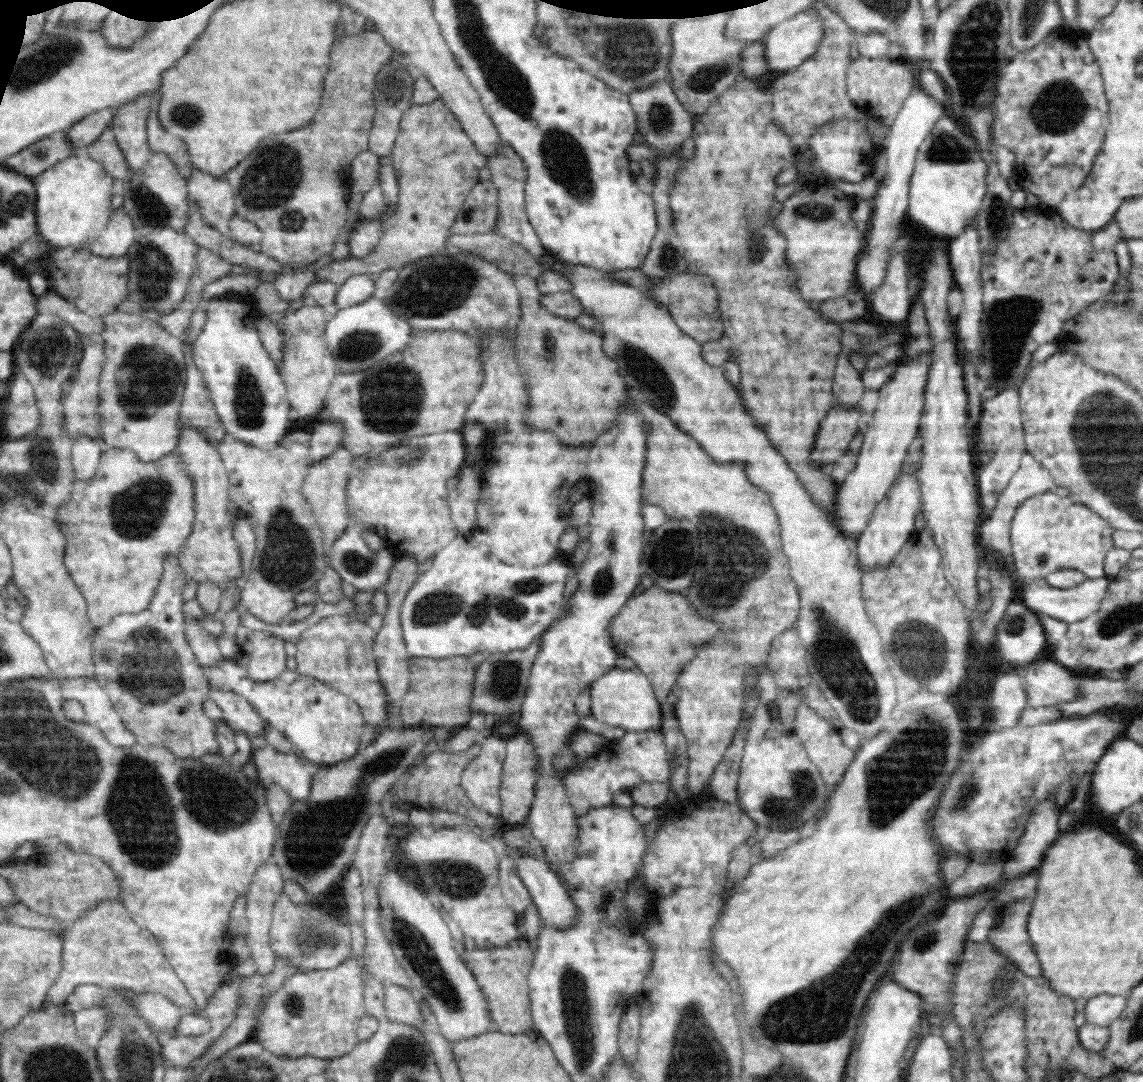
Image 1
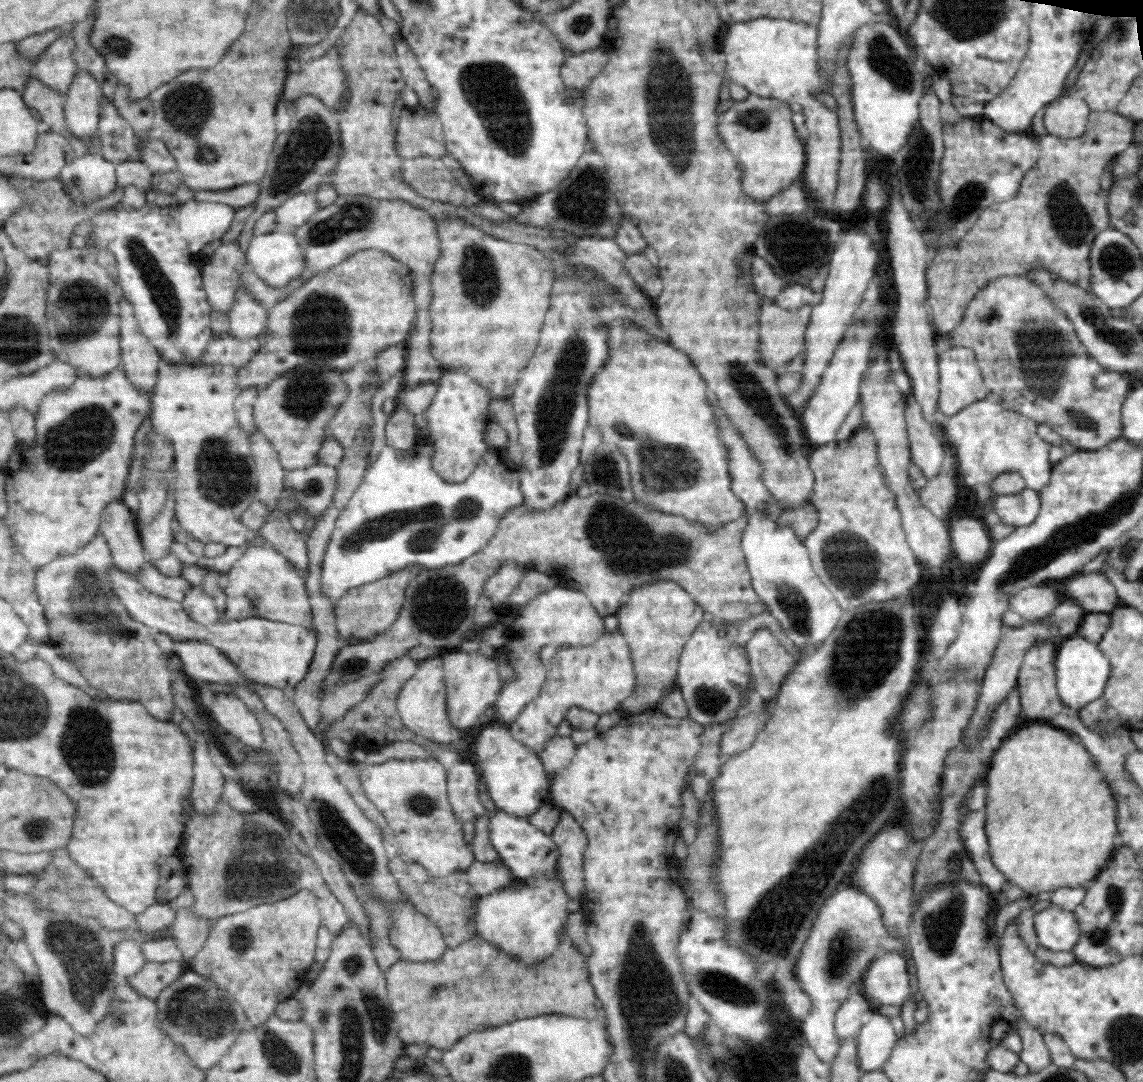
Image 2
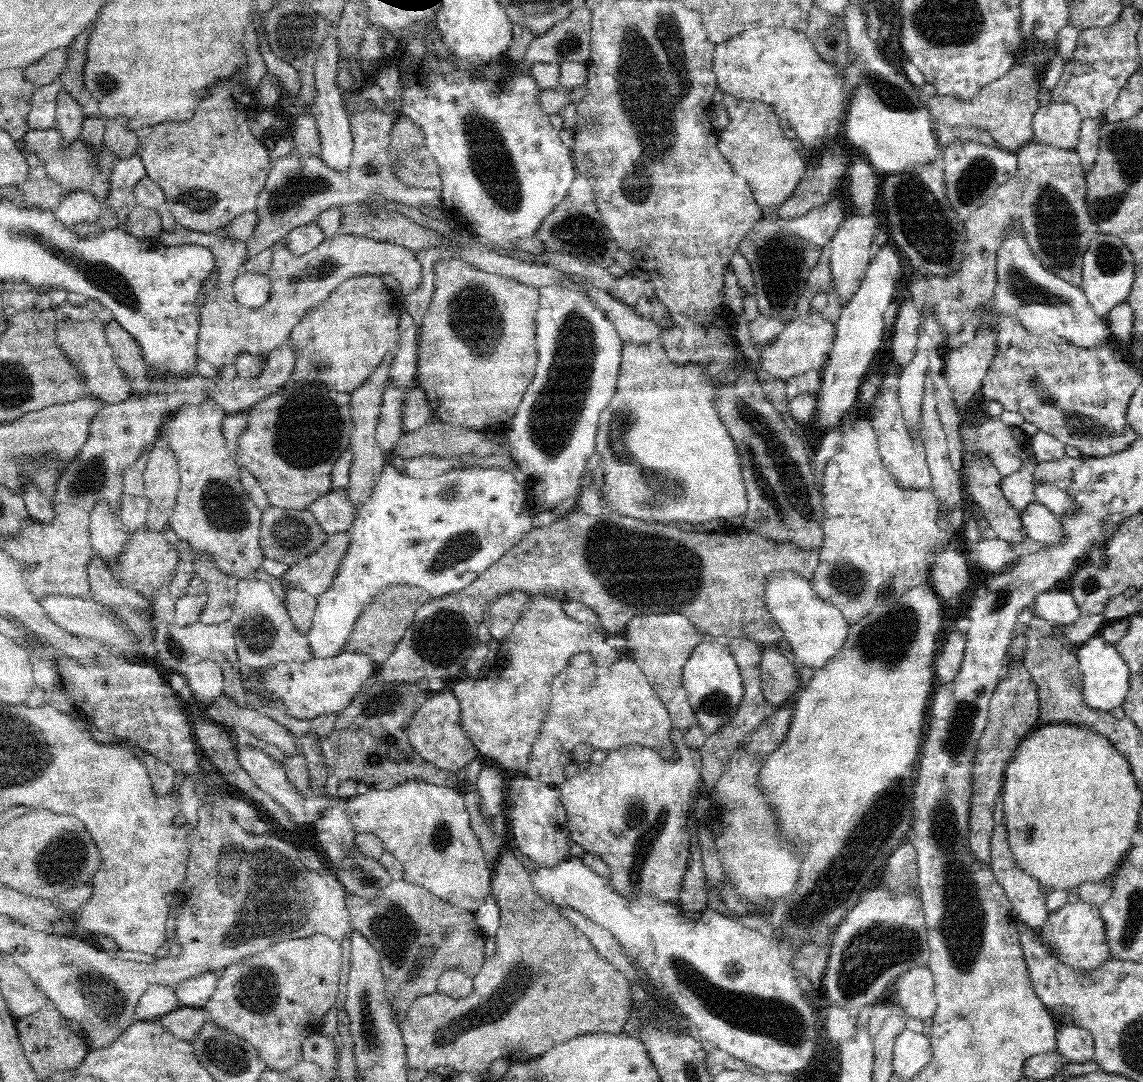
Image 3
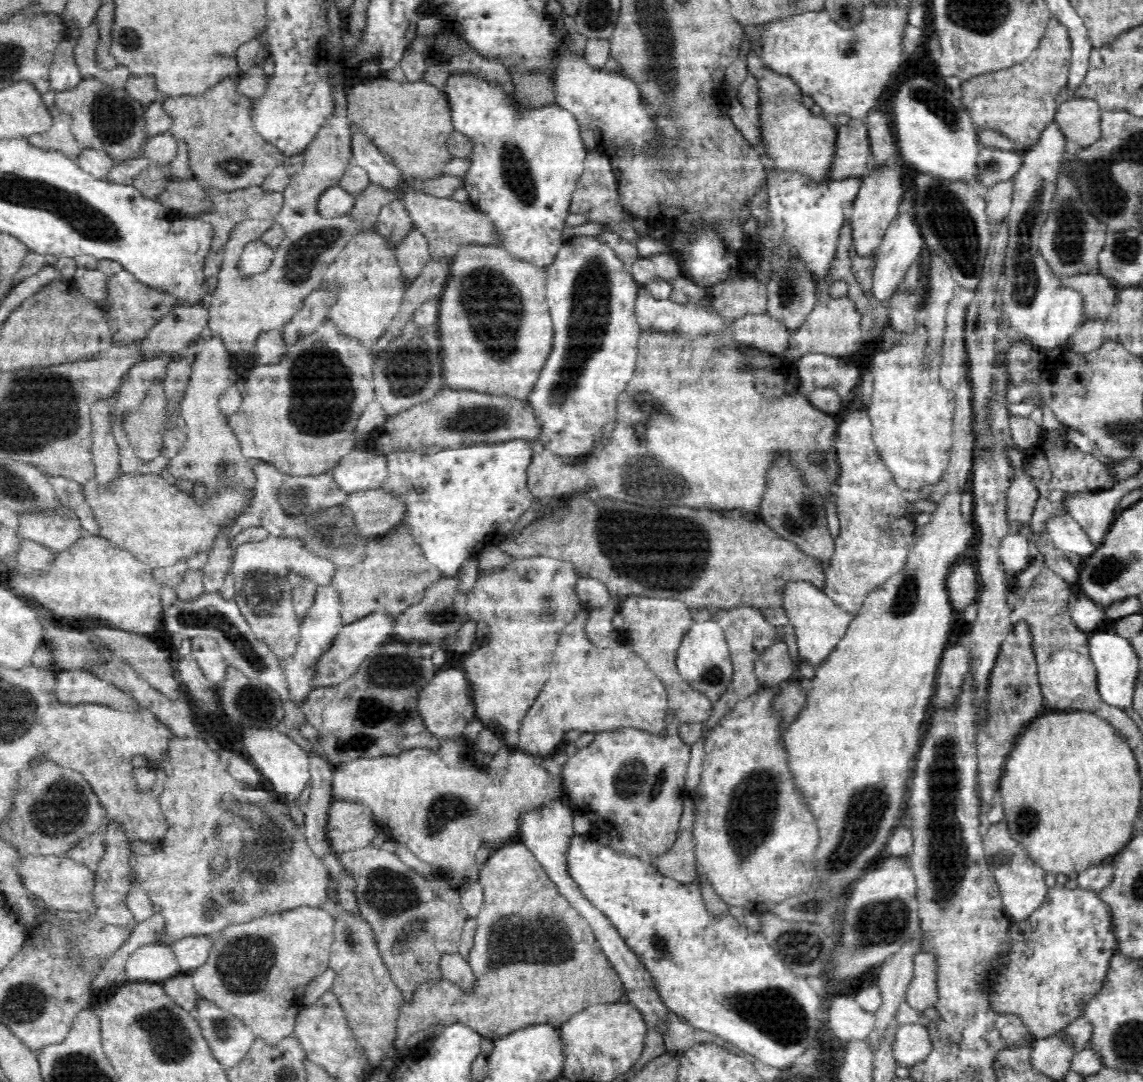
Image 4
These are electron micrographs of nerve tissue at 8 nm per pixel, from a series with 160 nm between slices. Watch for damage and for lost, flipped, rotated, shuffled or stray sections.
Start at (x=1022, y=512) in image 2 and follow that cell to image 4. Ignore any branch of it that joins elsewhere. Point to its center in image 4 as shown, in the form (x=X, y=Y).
(x=1067, y=535)

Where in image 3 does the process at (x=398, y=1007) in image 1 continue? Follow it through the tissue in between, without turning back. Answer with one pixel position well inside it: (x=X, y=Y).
(x=244, y=892)

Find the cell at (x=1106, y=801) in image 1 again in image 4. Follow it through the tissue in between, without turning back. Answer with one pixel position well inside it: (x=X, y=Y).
(x=1117, y=659)

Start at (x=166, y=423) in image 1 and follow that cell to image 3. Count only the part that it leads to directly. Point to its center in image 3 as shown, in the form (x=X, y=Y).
(x=81, y=333)

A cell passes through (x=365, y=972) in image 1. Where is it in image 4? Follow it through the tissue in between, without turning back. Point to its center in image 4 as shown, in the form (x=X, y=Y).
(x=259, y=970)

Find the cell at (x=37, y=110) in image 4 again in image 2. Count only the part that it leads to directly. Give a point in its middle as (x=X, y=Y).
(x=3, y=124)

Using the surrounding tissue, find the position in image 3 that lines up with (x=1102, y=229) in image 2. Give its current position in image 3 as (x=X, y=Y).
(x=1090, y=233)

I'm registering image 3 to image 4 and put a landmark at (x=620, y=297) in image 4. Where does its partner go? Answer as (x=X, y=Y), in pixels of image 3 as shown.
(x=611, y=319)

